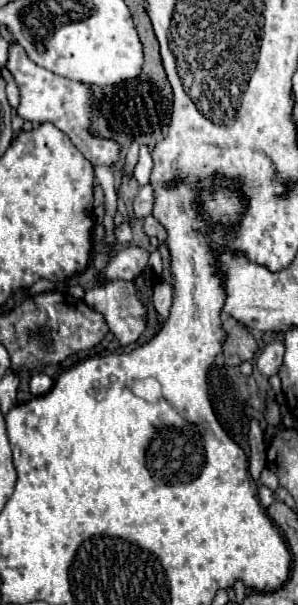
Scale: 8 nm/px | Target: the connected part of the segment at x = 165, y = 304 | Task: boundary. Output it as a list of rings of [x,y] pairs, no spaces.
[[[159,283],[155,285],[155,291],[153,291],[153,305],[155,305],[155,311],[167,319],[169,317],[169,309],[171,309],[171,303],[173,303],[173,289],[169,283]]]

